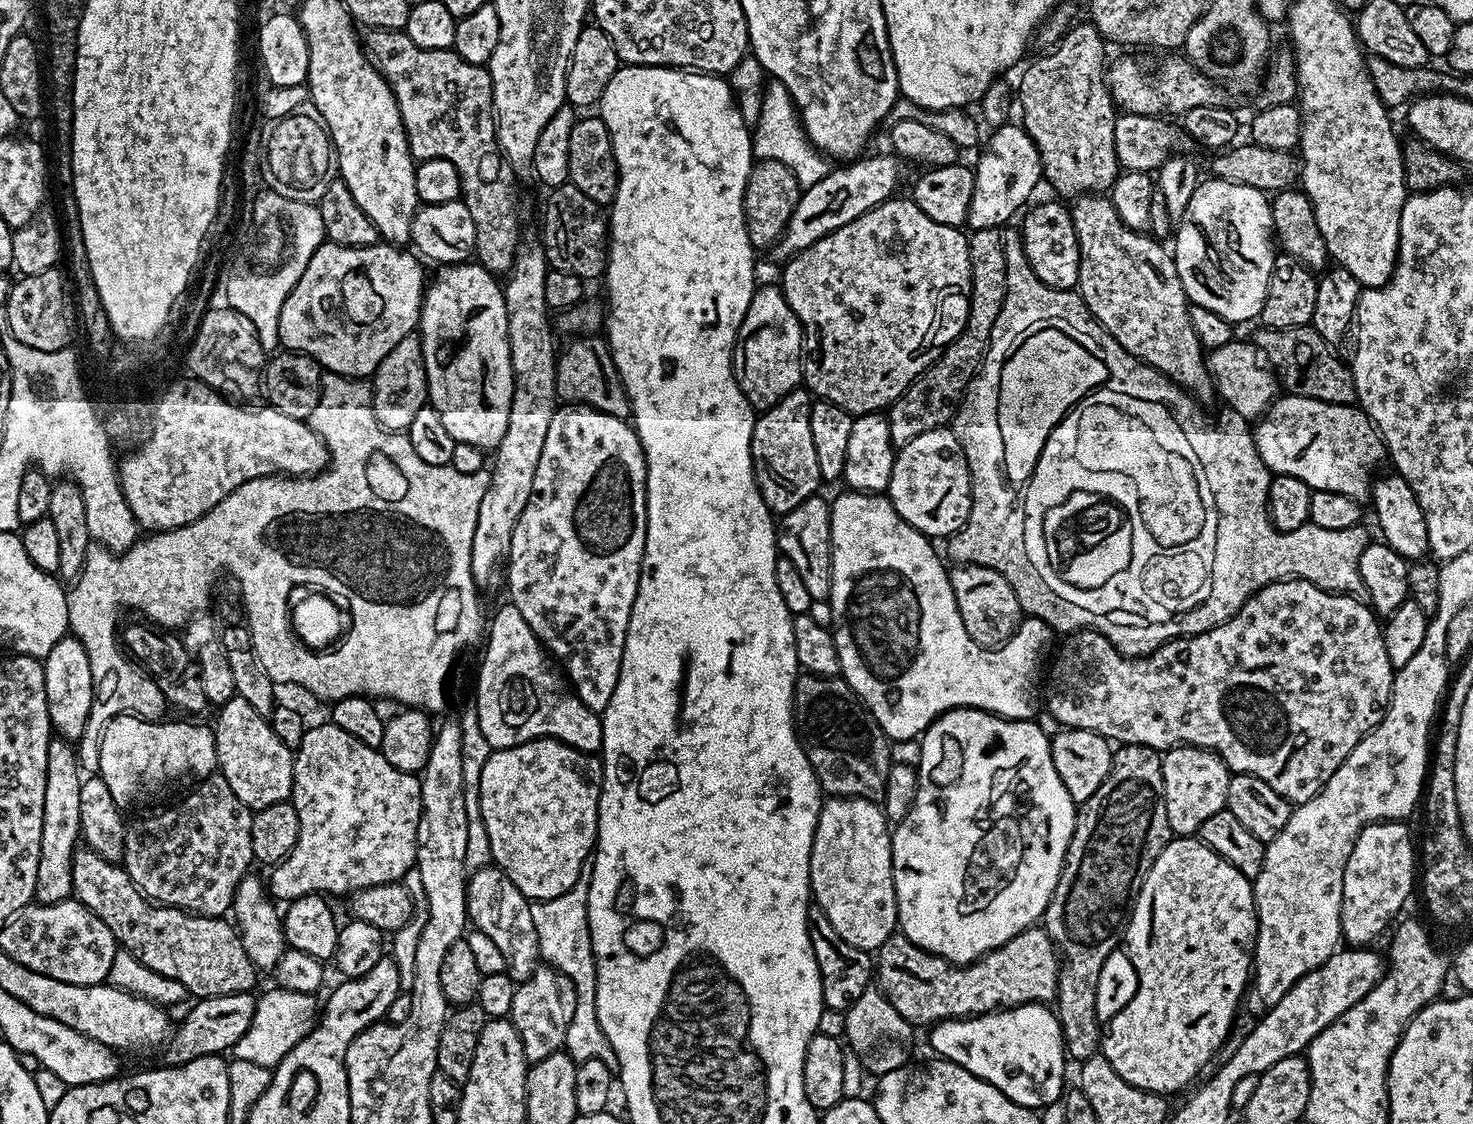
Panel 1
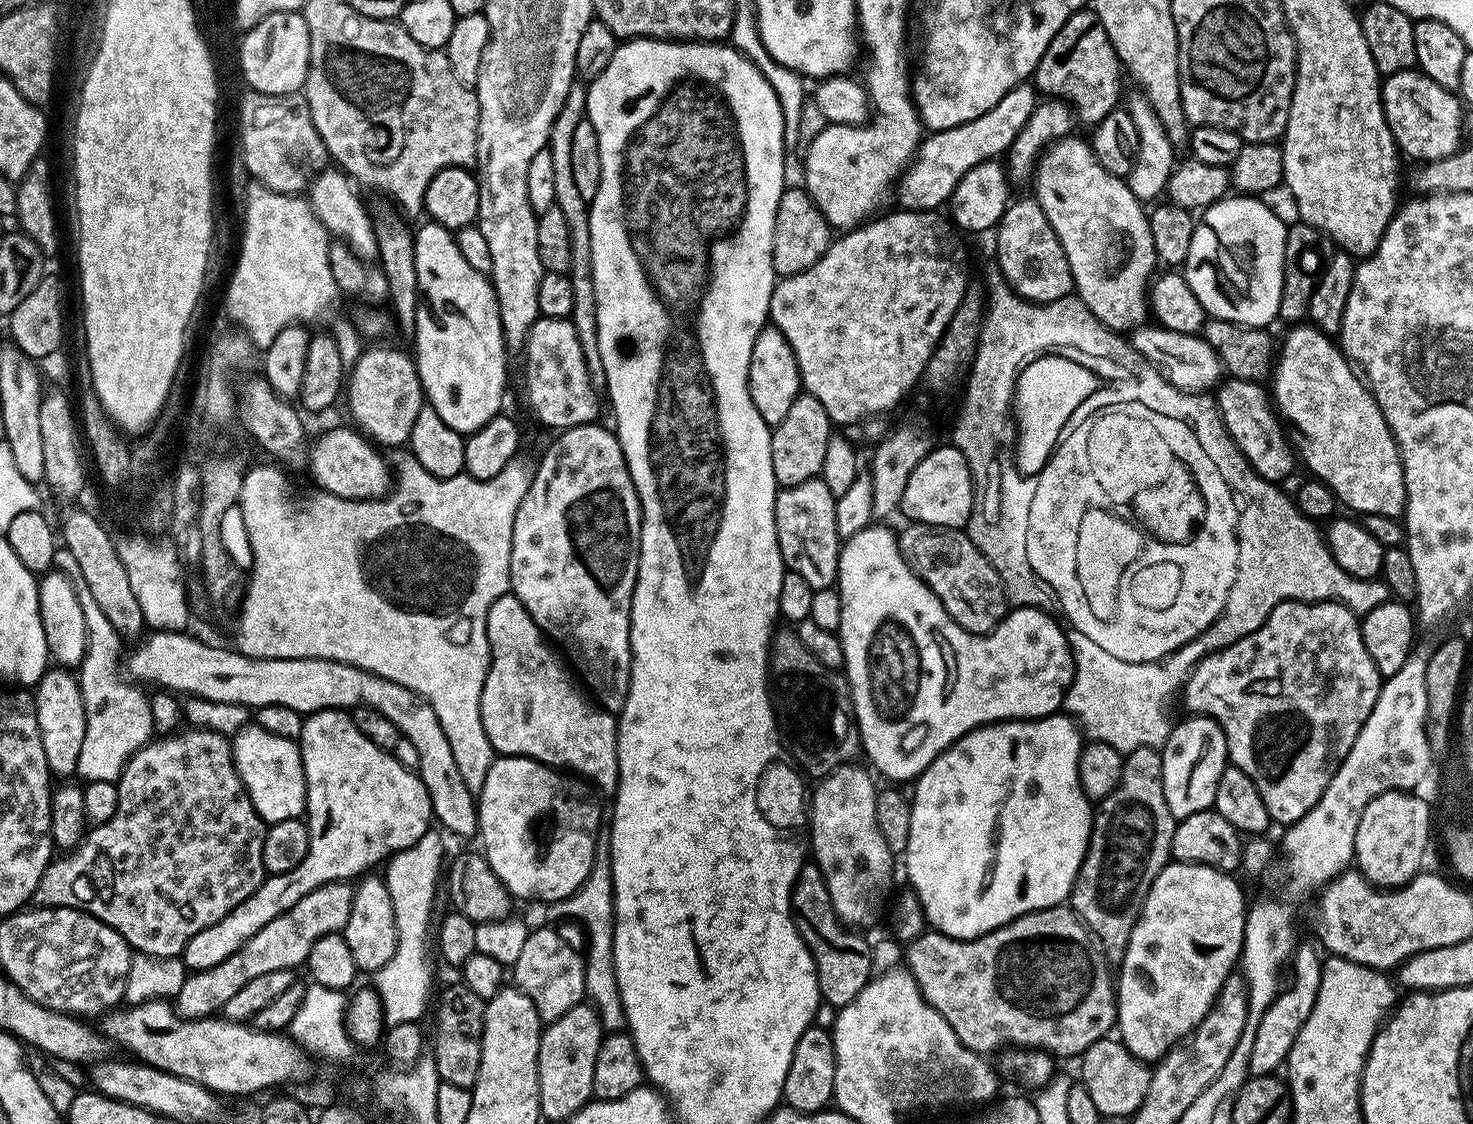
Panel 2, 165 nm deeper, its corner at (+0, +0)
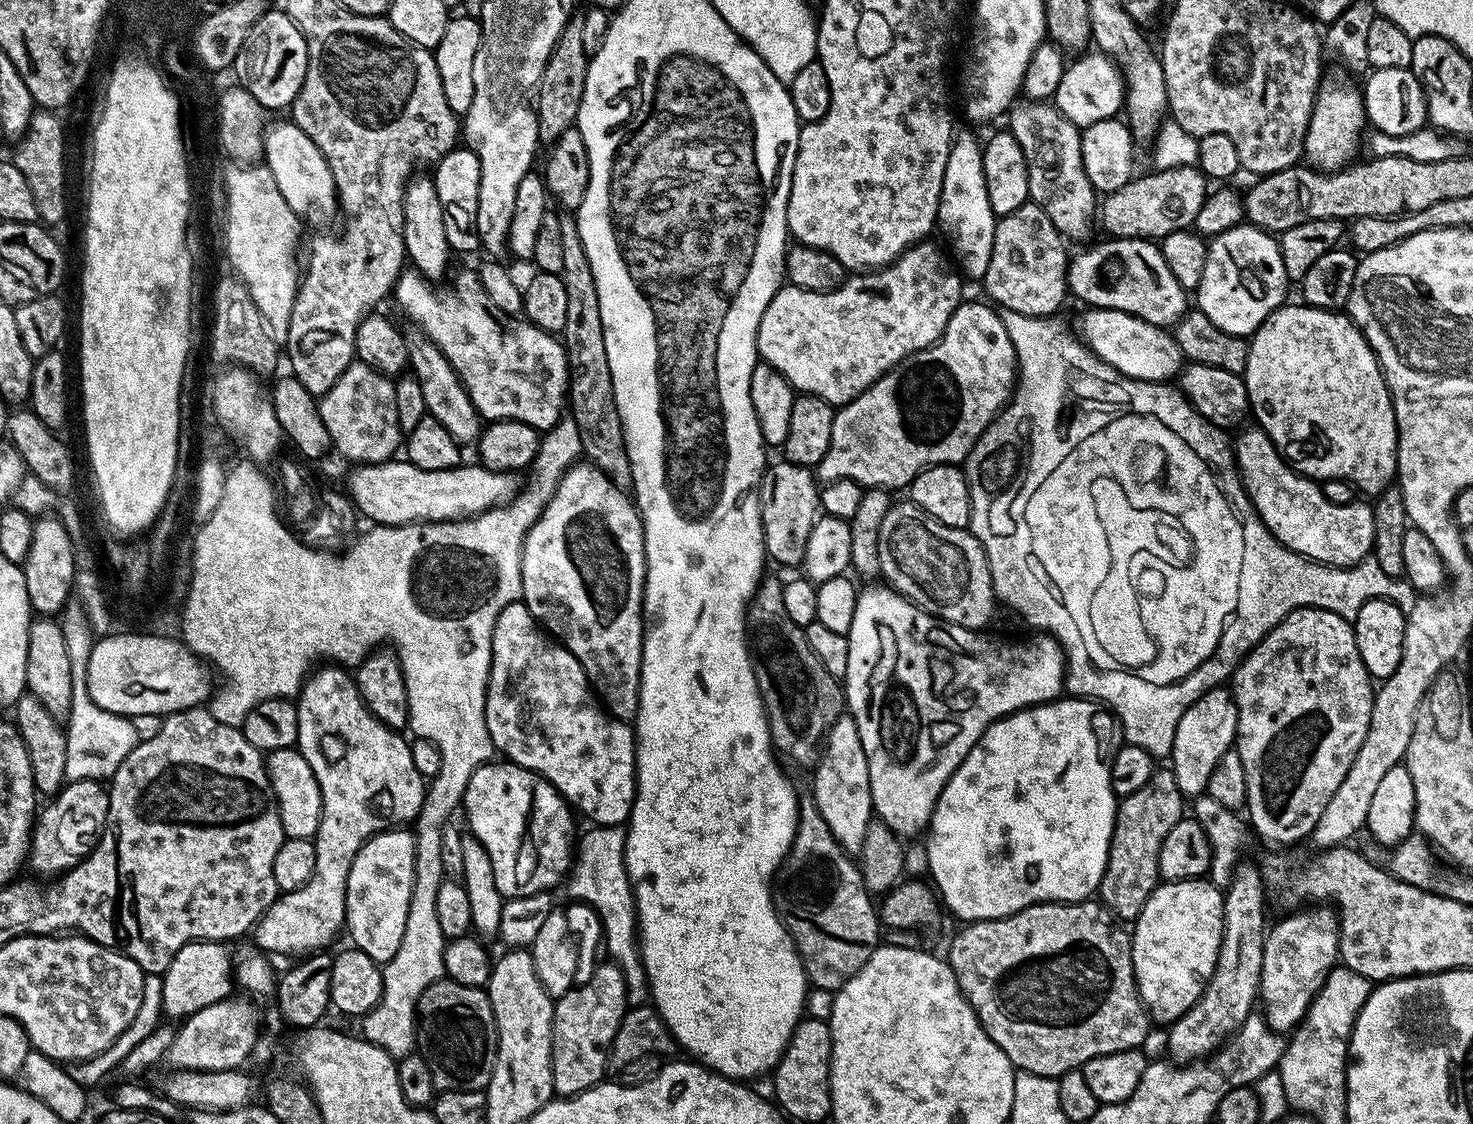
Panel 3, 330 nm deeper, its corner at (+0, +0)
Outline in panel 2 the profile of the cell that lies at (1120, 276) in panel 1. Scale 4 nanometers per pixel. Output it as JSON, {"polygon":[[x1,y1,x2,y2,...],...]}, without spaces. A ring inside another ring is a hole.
{"polygon":[[1069,134,1049,144,1048,147,1045,148,1044,155,1040,157,1040,162,1037,164,1034,173,1034,185,1035,184,1036,192,1034,192,1034,199,1042,206,1046,218,1050,218,1050,226,1054,226,1054,234,1058,234,1058,242,1062,242,1062,250,1068,256,1075,295,1079,296,1084,305,1086,305,1107,328,1111,328,1113,332,1124,334,1129,330,1135,330,1141,327,1141,325,1147,321,1144,319,1149,319,1150,316,1150,285,1157,275,1158,261,1156,258,1156,251,1154,250,1154,238,1150,238,1148,212,1141,200,1134,198,1134,194,1130,190,1127,179,1123,176,1110,174,1110,170,1106,170,1102,167,1098,162,1098,158,1092,152,1092,145,1087,139,1079,140,1076,134]]}

